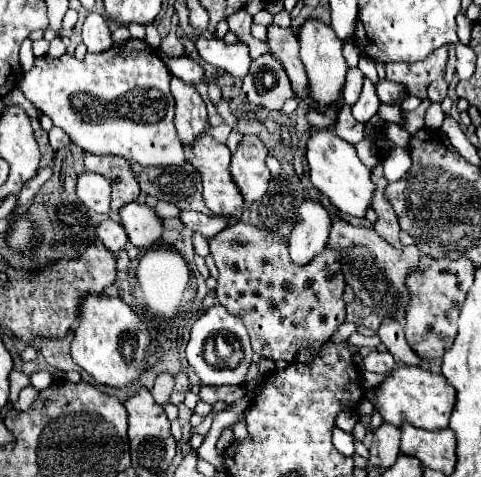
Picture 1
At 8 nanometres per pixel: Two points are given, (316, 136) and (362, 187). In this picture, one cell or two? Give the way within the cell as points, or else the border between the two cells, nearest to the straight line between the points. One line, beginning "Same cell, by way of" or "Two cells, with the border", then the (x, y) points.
Same cell, by way of (323, 165)

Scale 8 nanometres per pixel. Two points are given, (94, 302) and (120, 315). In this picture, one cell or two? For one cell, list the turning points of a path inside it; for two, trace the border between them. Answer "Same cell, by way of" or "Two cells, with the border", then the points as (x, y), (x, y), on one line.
Same cell, by way of (108, 307)

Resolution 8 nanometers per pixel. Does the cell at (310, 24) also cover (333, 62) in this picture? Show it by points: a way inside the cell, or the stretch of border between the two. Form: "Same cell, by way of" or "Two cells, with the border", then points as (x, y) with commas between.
Same cell, by way of (316, 60)

